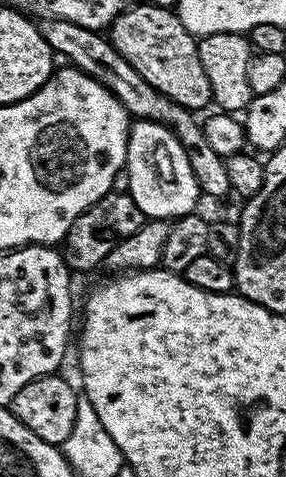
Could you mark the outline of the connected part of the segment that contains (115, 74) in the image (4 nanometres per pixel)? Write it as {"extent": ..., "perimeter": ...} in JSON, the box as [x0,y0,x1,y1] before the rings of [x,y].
{"extent":[38,17,232,198],"perimeter":[[[44,17],[38,23],[38,28],[41,36],[60,59],[68,58],[71,61],[68,63],[74,69],[85,72],[93,80],[97,80],[97,84],[109,88],[109,92],[113,92],[117,100],[121,100],[132,119],[160,122],[179,137],[179,143],[185,148],[185,156],[189,156],[189,168],[193,168],[193,176],[206,197],[208,194],[211,198],[223,198],[232,193],[227,163],[220,154],[213,152],[209,140],[205,140],[200,119],[181,104],[169,100],[169,96],[162,94],[156,86],[149,84],[149,80],[145,80],[145,76],[141,76],[141,72],[137,72],[137,68],[133,68],[133,64],[129,64],[129,60],[125,60],[113,48],[110,37],[60,18]]]}

